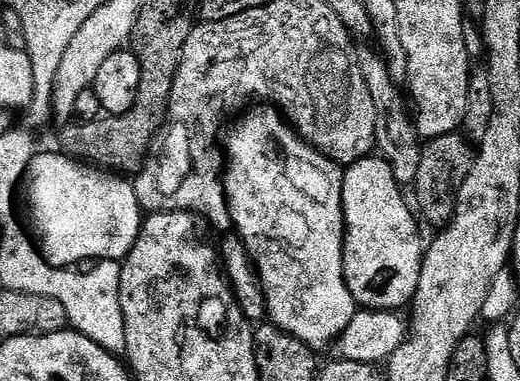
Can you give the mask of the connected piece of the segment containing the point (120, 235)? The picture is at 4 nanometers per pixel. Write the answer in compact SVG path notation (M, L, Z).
M62 151L54 152L55 153L36 152L35 158L31 160L31 165L27 169L27 176L25 178L25 189L27 185L27 209L31 212L32 226L30 225L30 228L33 230L33 233L33 228L35 228L36 234L34 233L34 236L37 238L37 245L41 250L41 256L44 257L49 264L55 265L59 269L78 266L78 261L91 263L96 259L122 262L130 249L135 245L136 239L139 238L139 228L143 225L143 218L145 216L144 210L137 203L134 184L132 184L126 176L112 175L110 172L104 171L98 167L92 167L90 164L84 163L78 159L72 159Z

